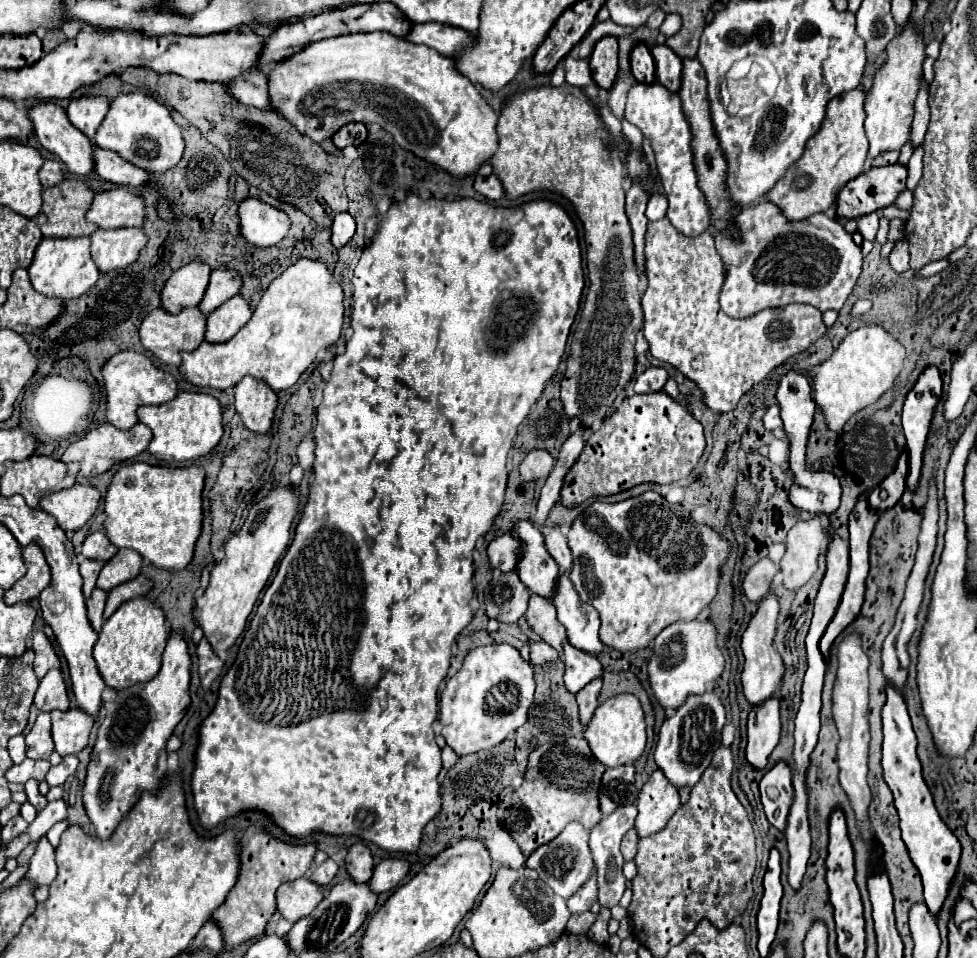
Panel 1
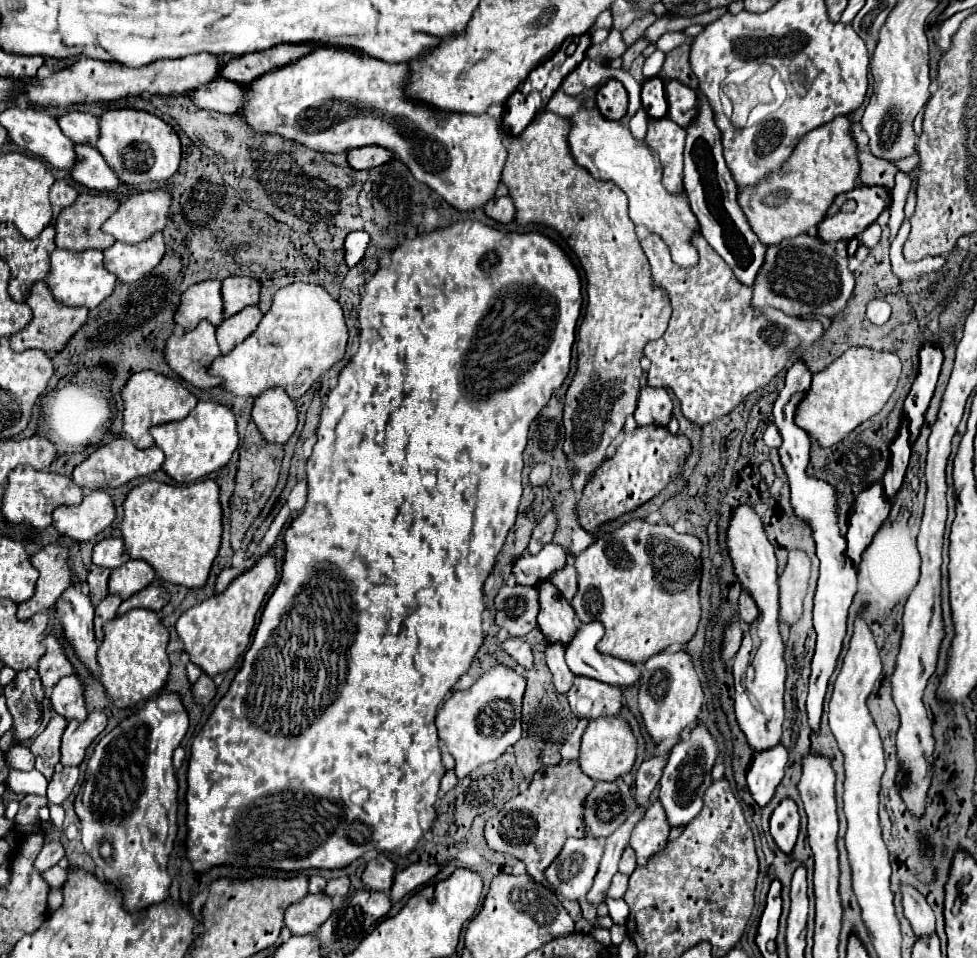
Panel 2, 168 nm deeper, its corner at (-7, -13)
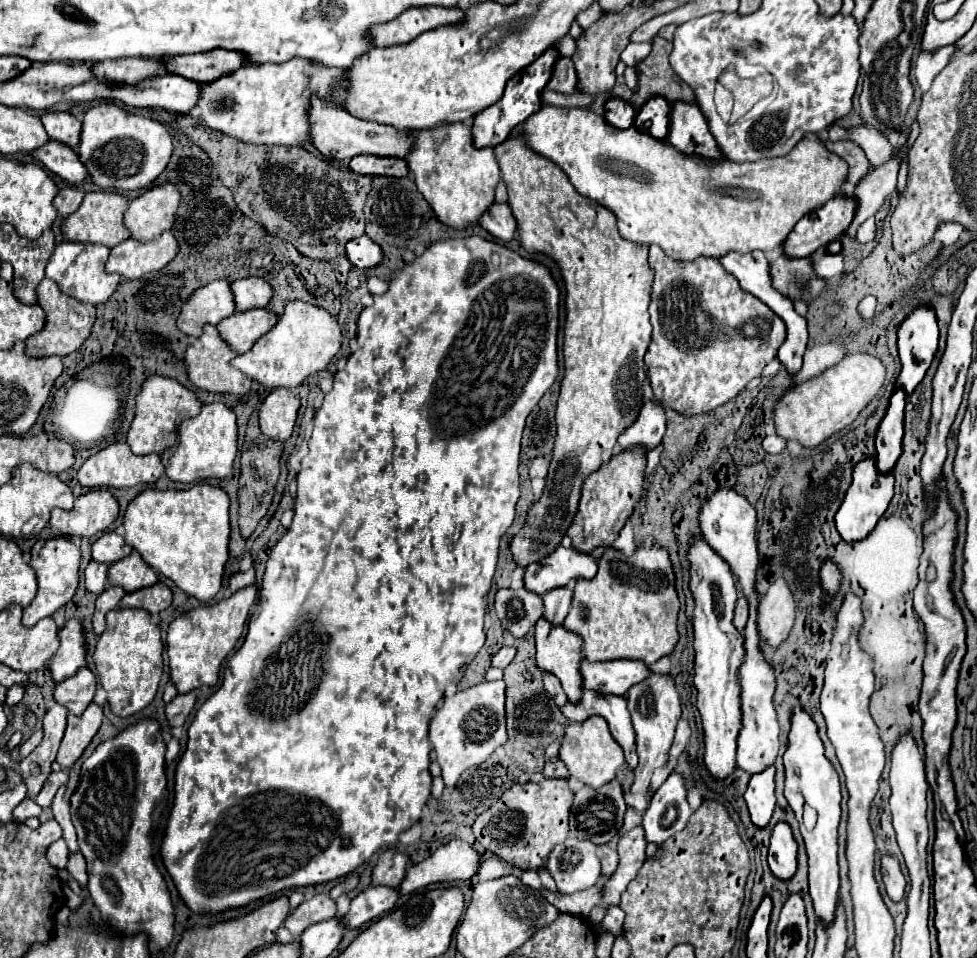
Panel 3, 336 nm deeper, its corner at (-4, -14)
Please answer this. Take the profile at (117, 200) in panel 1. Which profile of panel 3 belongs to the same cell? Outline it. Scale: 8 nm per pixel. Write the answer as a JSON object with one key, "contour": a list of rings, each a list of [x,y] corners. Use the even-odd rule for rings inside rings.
{"contour":[[[162,184],[148,188],[130,202],[130,208],[124,212],[124,226],[132,238],[150,242],[172,228],[178,204],[180,192],[176,186]]]}

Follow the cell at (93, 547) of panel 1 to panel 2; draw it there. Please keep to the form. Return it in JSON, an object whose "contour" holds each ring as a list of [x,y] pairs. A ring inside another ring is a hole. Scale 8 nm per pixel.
{"contour":[[[103,539],[93,547],[93,563],[99,567],[115,569],[121,567],[129,559],[125,545],[121,539]]]}

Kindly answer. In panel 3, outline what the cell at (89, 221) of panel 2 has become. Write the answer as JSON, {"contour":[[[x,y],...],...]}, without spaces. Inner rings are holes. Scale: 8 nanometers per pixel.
{"contour":[[[108,190],[86,192],[80,208],[68,218],[64,218],[62,234],[68,242],[92,242],[114,248],[116,244],[124,242],[130,236],[122,224],[122,214],[126,212],[126,208],[128,208],[128,198],[118,192],[108,192]]]}

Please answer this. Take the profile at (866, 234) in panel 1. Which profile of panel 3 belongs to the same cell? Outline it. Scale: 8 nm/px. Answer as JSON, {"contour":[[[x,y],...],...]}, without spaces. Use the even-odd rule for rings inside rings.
{"contour":[[[868,218],[864,224],[860,224],[856,240],[862,242],[862,244],[866,244],[866,242],[874,240],[874,236],[876,236],[876,222],[874,222],[874,218]]]}

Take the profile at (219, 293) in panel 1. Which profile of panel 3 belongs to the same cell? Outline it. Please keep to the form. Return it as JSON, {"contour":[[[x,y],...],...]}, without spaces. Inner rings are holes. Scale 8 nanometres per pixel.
{"contour":[[[242,278],[230,284],[236,310],[244,312],[250,308],[266,308],[272,298],[272,288],[262,278]]]}

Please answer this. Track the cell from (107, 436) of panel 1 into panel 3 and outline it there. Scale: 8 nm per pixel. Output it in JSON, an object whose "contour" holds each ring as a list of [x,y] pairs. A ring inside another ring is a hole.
{"contour":[[[116,442],[106,446],[104,450],[96,452],[90,456],[82,468],[78,470],[78,482],[84,488],[94,488],[94,486],[114,486],[114,488],[130,488],[136,484],[152,484],[158,480],[164,472],[164,466],[160,462],[158,454],[146,454],[146,456],[136,456],[126,442]]]}

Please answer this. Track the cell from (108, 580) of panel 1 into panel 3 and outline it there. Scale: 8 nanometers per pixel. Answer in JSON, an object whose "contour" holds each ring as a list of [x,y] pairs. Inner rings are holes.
{"contour":[[[136,550],[130,556],[112,564],[108,570],[108,584],[124,588],[124,592],[148,588],[156,582],[158,582],[156,572],[142,560],[142,556]]]}

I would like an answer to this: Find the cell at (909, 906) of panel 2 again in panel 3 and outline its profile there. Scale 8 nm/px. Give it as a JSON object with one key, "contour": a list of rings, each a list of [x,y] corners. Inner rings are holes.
{"contour":[[[882,856],[882,878],[884,878],[888,896],[894,902],[902,902],[906,898],[906,878],[904,878],[896,858]]]}

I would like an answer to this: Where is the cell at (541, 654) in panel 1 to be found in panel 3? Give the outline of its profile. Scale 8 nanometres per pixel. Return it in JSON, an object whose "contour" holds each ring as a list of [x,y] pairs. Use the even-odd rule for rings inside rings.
{"contour":[[[502,646],[500,652],[492,658],[492,666],[494,668],[506,668],[516,656],[516,648],[514,646]]]}

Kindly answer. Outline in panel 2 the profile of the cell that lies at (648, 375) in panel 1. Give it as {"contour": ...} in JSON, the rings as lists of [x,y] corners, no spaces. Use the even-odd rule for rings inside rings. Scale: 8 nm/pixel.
{"contour":[[[643,387],[641,395],[639,395],[639,405],[637,405],[637,411],[633,417],[635,417],[637,425],[667,427],[669,419],[671,419],[671,409],[673,409],[673,403],[665,389]]]}

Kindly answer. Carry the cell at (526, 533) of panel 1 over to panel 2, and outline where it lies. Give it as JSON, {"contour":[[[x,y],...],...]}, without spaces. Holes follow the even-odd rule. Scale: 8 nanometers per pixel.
{"contour":[[[543,581],[543,585],[539,585],[539,601],[541,611],[537,615],[537,623],[541,633],[545,635],[547,645],[561,643],[563,647],[567,647],[577,633],[575,611],[567,601],[559,601],[559,593],[551,589],[549,581]]]}

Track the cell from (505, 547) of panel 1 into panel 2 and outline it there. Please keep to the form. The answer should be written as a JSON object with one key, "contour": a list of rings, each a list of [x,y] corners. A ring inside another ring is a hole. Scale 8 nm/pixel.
{"contour":[[[549,543],[537,555],[523,555],[513,565],[513,575],[519,585],[537,587],[539,583],[547,581],[555,571],[563,569],[567,563],[569,551],[561,545]]]}

